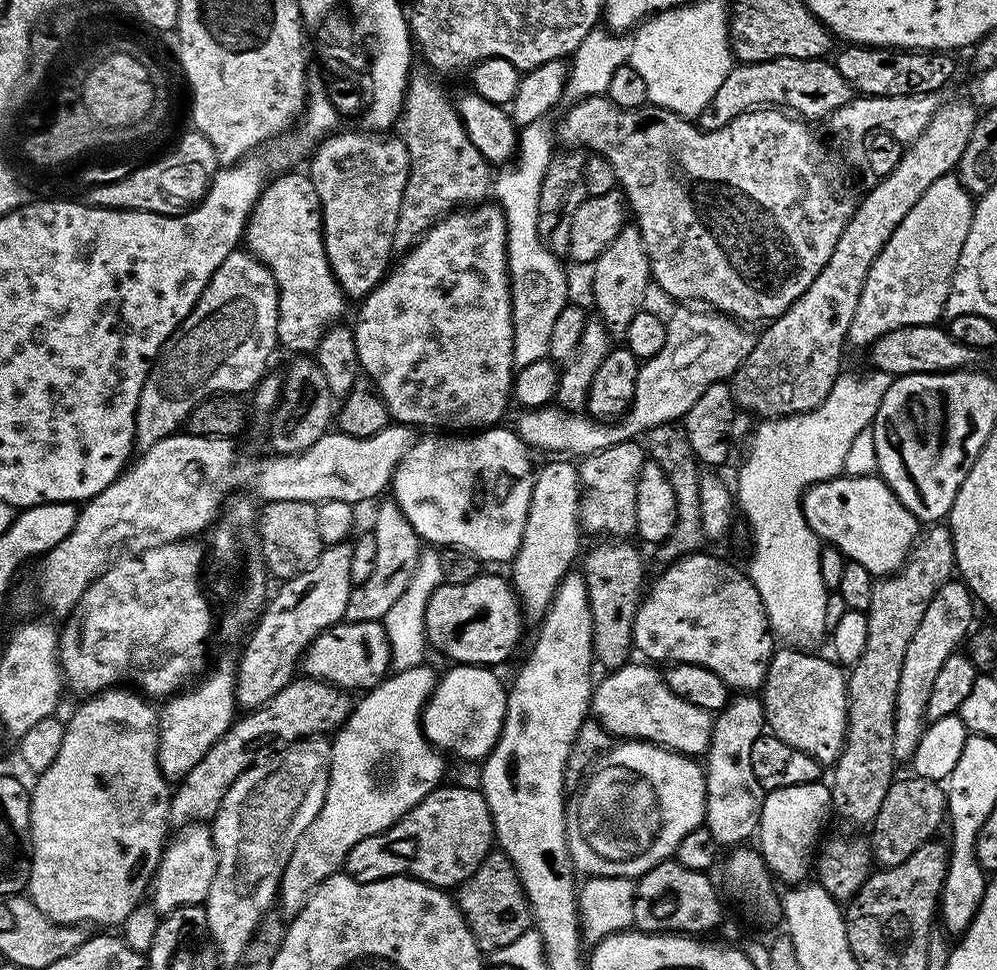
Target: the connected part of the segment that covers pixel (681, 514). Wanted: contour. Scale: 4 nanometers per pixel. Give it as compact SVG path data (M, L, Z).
M679 423L662 424L647 429L642 437L647 459L658 462L658 466L670 481L674 489L674 499L678 502L678 518L674 518L674 530L670 530L670 538L655 549L656 556L663 562L679 560L681 556L690 556L705 547L706 537L702 530L702 509L700 509L699 491L702 465L697 460L694 450L690 450L690 438L686 438L686 430Z

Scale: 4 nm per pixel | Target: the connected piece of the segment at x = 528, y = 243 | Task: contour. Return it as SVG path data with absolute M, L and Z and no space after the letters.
M544 122L523 125L514 163L505 167L501 171L505 172L501 176L499 173L494 180L494 200L504 211L508 231L508 277L512 291L514 362L517 369L530 366L530 362L538 362L549 355L554 322L570 303L568 276L560 265L561 259L542 243L538 234L538 194L554 155L554 132L546 125Z

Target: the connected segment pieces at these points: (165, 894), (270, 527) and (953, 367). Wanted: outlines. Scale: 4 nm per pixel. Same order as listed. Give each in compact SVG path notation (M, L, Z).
M207 823L189 824L177 836L180 837L165 847L150 885L150 902L154 910L161 914L173 912L187 904L204 904L218 870L218 854L212 841L212 829Z
M270 500L263 505L260 512L260 545L264 551L264 564L277 581L283 582L298 574L306 574L326 547L322 534L318 534L318 514L316 505L308 500L302 502L286 502Z
M936 324L906 326L893 332L887 332L870 345L870 352L872 352L871 367L875 371L884 372L889 378L909 376L910 374L968 370L975 365L972 363L978 359L976 349L962 346L962 342L953 338L947 327Z

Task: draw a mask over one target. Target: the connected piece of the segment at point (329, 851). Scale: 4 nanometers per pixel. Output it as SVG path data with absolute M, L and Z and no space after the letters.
M428 667L407 668L404 672L396 672L376 688L363 693L357 699L360 701L357 704L355 701L354 707L349 711L347 720L331 737L332 765L328 768L328 789L322 810L318 810L314 822L302 830L302 838L298 838L294 854L290 854L286 870L282 870L278 908L285 917L299 917L303 913L312 891L327 876L335 876L343 869L346 854L350 854L350 846L358 846L362 838L370 838L386 831L393 822L401 820L410 809L418 806L422 798L441 787L445 757L424 737L422 723L424 705L436 689L438 679L438 672Z

